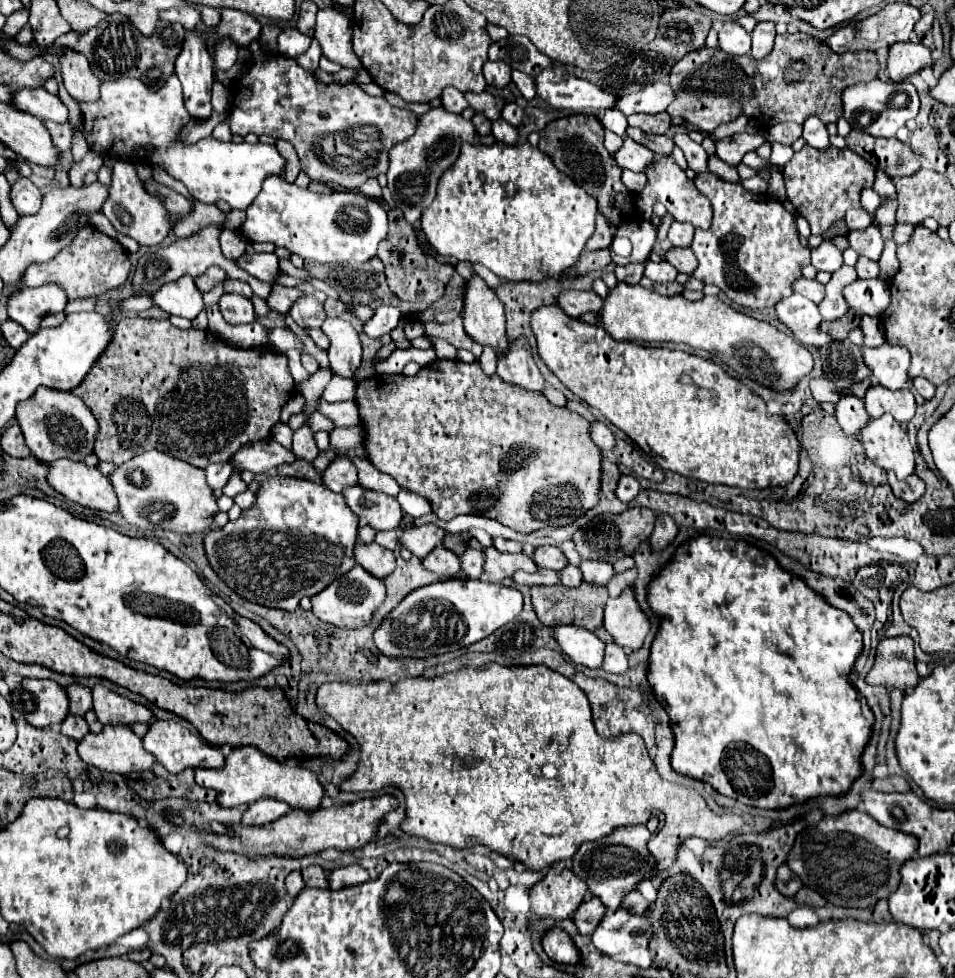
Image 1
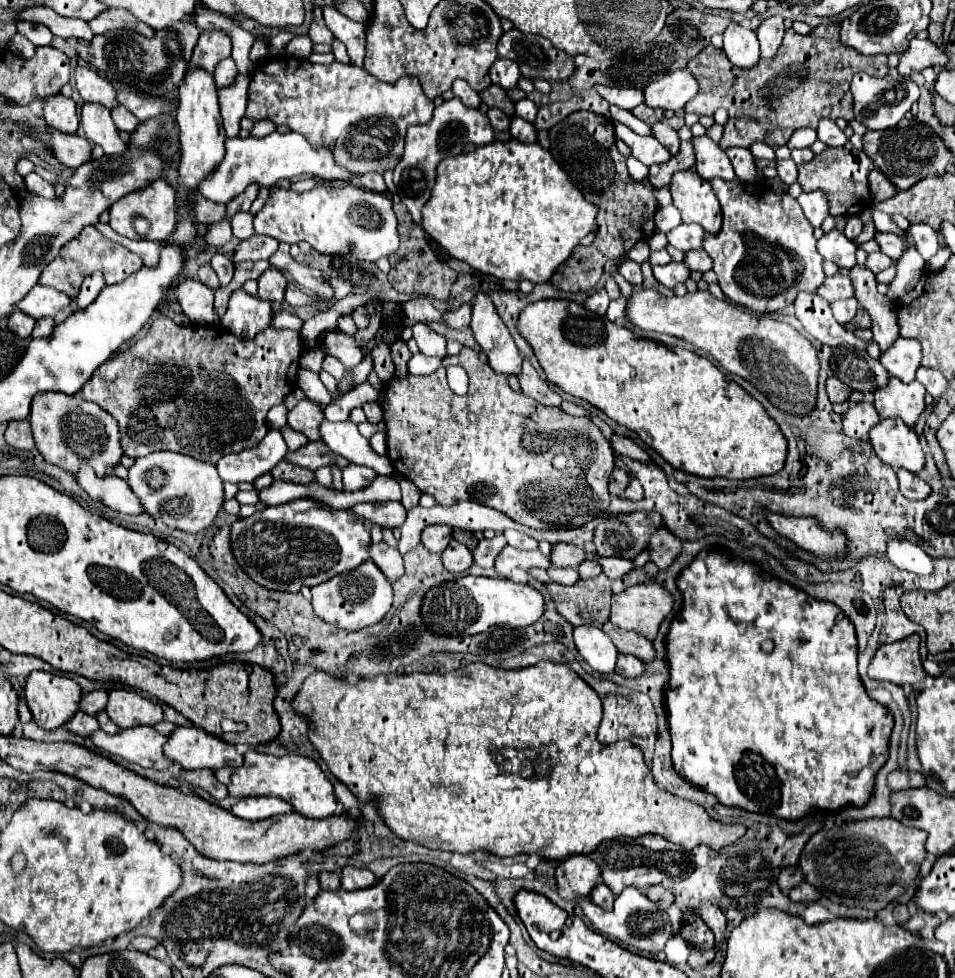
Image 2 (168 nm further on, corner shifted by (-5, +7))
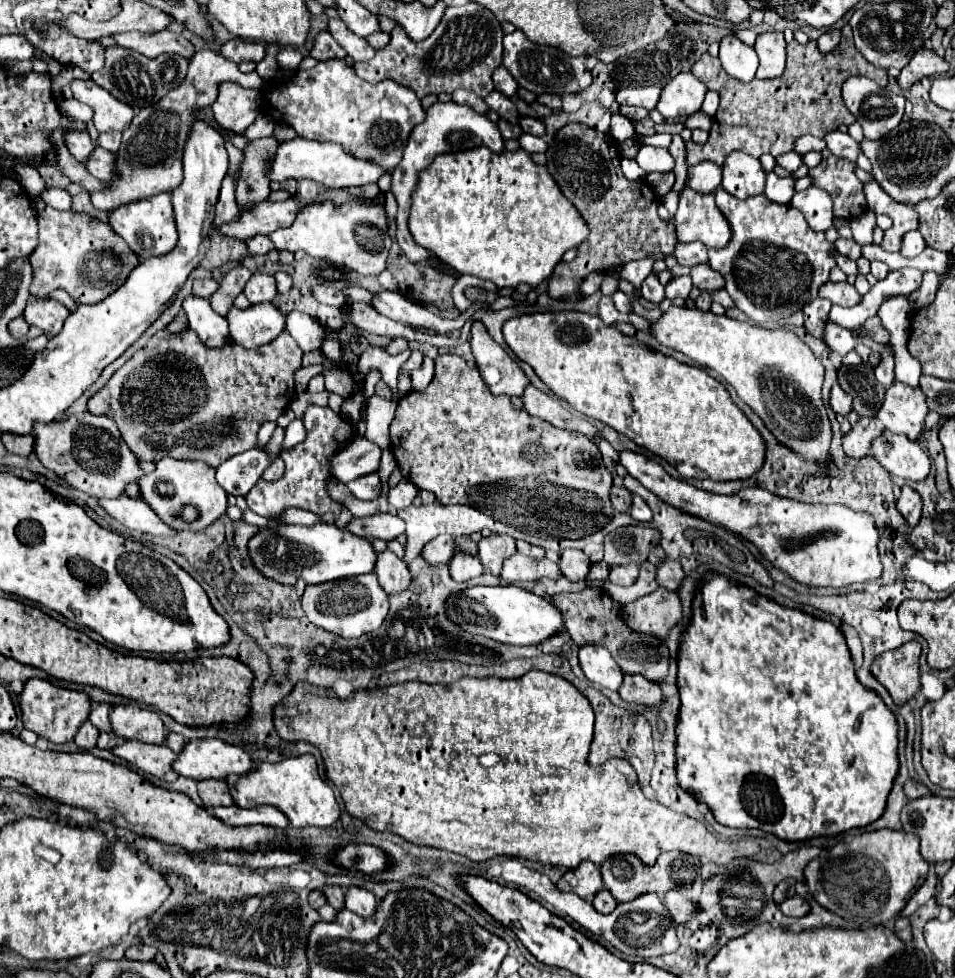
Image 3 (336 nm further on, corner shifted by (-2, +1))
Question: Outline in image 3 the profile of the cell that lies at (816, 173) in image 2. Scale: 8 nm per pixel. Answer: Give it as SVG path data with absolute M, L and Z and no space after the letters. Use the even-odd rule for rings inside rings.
M836 158L822 160L816 168L808 172L814 180L814 186L826 190L834 200L834 216L838 218L856 218L866 212L866 198L864 198L864 184L854 174L856 164L844 162L840 168Z

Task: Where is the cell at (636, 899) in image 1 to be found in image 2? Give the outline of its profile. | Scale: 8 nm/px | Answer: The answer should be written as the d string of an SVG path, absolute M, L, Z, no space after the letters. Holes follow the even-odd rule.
M657 884L657 886L649 888L645 894L649 894L651 900L653 900L659 908L663 908L663 910L667 910L667 908L673 904L673 892L671 892L669 888L665 888L663 884Z

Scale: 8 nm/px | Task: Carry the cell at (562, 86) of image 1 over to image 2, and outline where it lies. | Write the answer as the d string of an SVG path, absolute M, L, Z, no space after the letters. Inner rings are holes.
M597 86L597 92L609 102L625 110L633 110L643 102L643 90L639 87Z

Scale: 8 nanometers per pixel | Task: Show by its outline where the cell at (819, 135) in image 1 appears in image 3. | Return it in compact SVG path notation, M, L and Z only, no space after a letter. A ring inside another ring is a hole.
M832 130L824 136L824 142L826 142L826 148L838 156L838 158L846 158L850 162L856 162L856 156L858 156L858 142L854 142L850 138L850 134L846 132L838 132L838 130Z

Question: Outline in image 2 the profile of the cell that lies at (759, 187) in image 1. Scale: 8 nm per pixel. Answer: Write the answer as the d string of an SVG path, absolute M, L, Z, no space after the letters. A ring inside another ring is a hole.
M709 136L693 138L693 144L695 144L695 154L697 154L695 170L701 178L713 180L717 176L723 180L735 180L735 172L727 154Z

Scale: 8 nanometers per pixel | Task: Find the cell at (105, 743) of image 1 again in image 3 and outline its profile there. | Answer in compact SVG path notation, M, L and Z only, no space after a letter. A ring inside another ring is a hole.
M126 740L122 746L112 748L112 754L136 766L138 770L156 776L158 780L174 782L178 774L172 770L176 754L164 744L146 744L138 740Z

